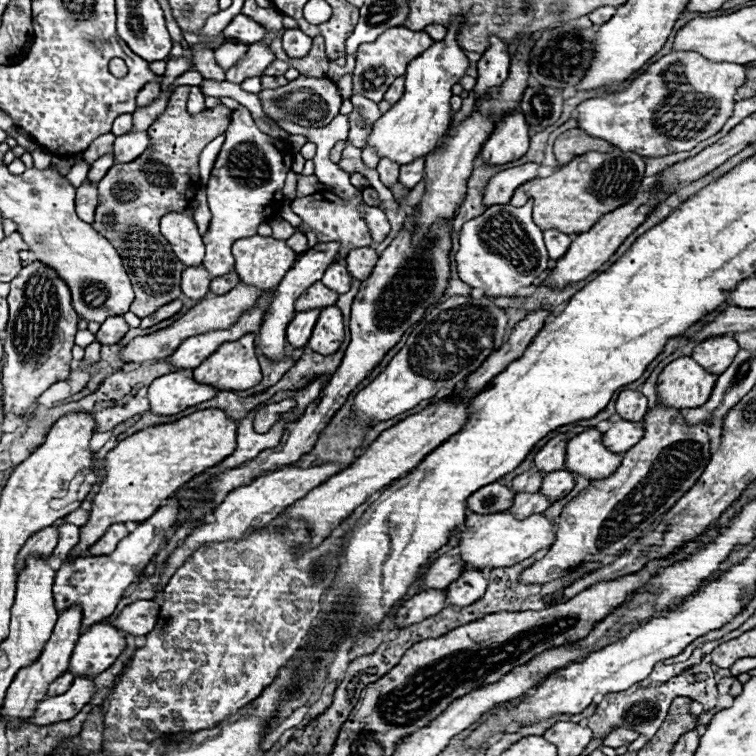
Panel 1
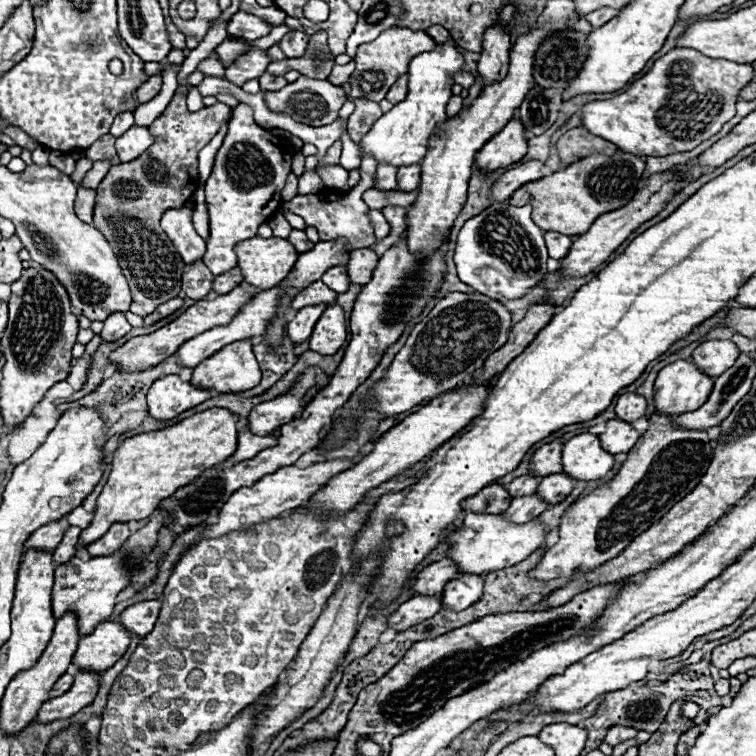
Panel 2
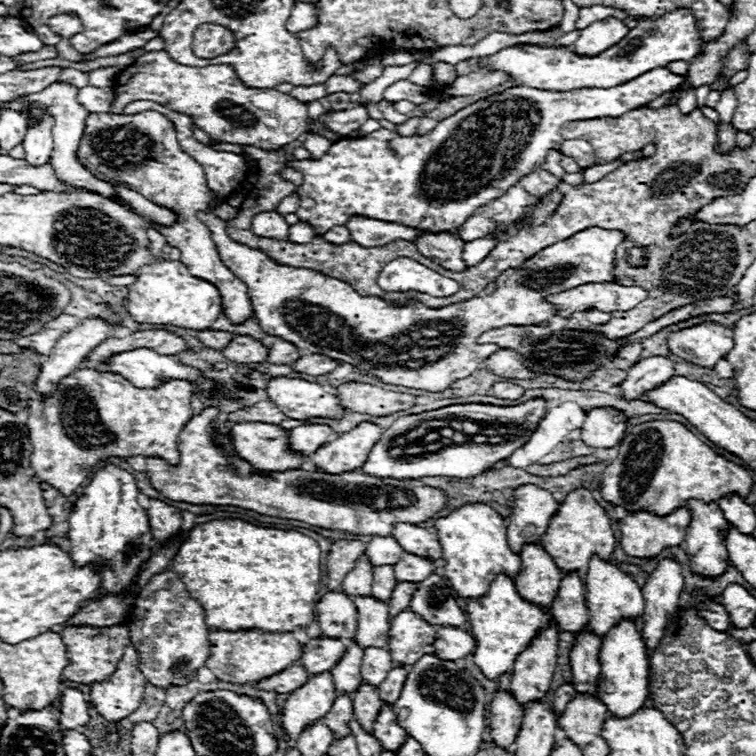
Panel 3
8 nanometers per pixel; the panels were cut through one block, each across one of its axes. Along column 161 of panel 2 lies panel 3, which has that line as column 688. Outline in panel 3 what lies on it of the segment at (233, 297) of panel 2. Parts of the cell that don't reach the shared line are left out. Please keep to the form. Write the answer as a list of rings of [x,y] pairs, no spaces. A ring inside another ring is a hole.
[[[702,322],[692,328],[672,332],[668,336],[668,348],[682,360],[698,366],[716,366],[718,360],[726,358],[734,340],[726,334],[726,328],[716,322]]]

